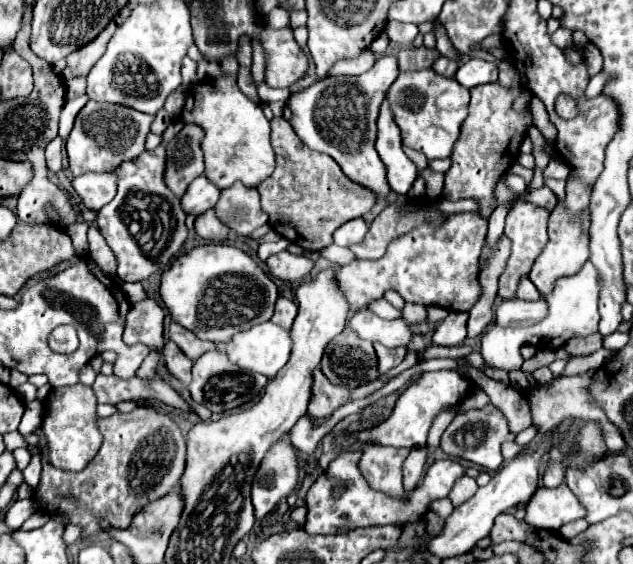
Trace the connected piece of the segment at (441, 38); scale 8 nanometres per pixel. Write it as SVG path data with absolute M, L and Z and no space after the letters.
M438 18L434 20L434 24L436 24L436 28L434 28L434 36L436 36L436 48L438 48L438 52L440 52L442 56L446 56L446 58L452 58L454 62L460 62L458 52L454 50L452 42L450 42L448 34L444 32L444 28L442 28L442 24L440 24Z

